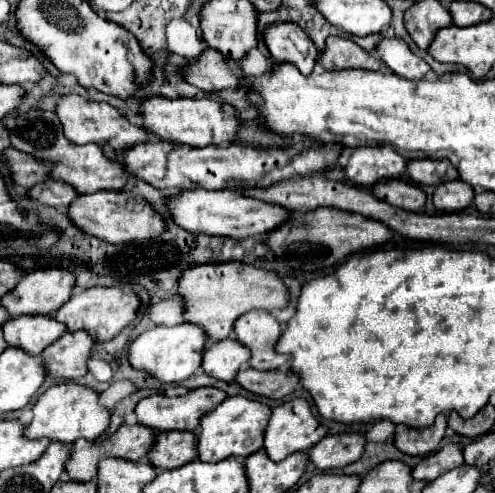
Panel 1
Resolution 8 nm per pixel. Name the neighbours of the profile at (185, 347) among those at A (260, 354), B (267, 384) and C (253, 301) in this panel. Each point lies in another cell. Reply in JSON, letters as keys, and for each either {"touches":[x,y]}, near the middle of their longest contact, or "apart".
{"A":"apart","B":"apart","C":{"touches":[198,326]}}

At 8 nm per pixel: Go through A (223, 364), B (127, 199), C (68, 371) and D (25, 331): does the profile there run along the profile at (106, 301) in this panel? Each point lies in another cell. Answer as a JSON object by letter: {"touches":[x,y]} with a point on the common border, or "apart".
{"A":"apart","B":"apart","C":{"touches":[82,331]},"D":{"touches":[58,323]}}

